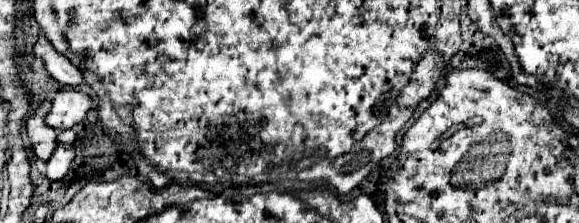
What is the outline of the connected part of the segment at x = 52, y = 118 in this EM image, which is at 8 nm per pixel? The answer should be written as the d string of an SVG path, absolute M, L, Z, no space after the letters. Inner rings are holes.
M63 90L55 96L53 108L47 114L45 122L55 130L73 128L85 120L91 106L93 106L93 100L87 94L77 90Z

